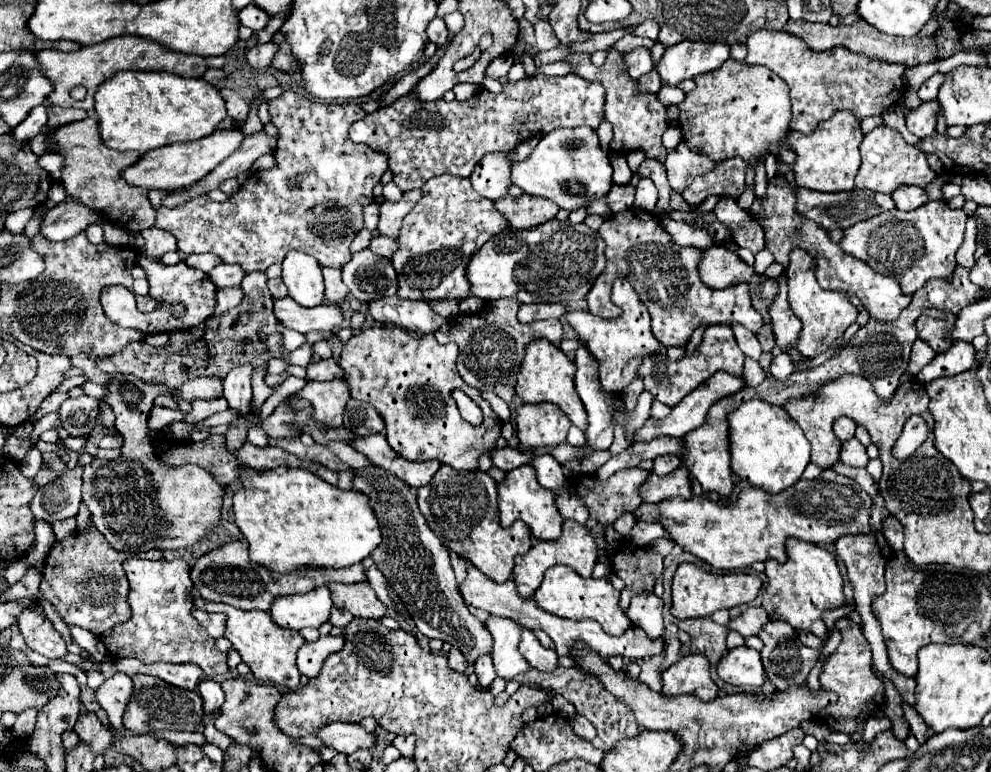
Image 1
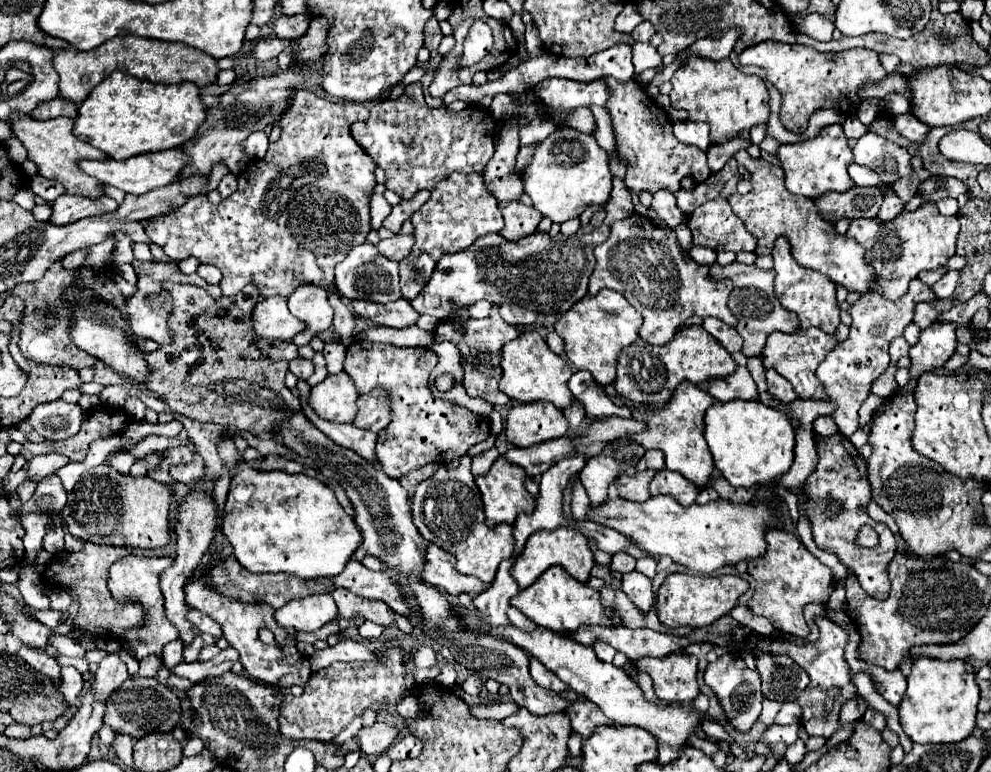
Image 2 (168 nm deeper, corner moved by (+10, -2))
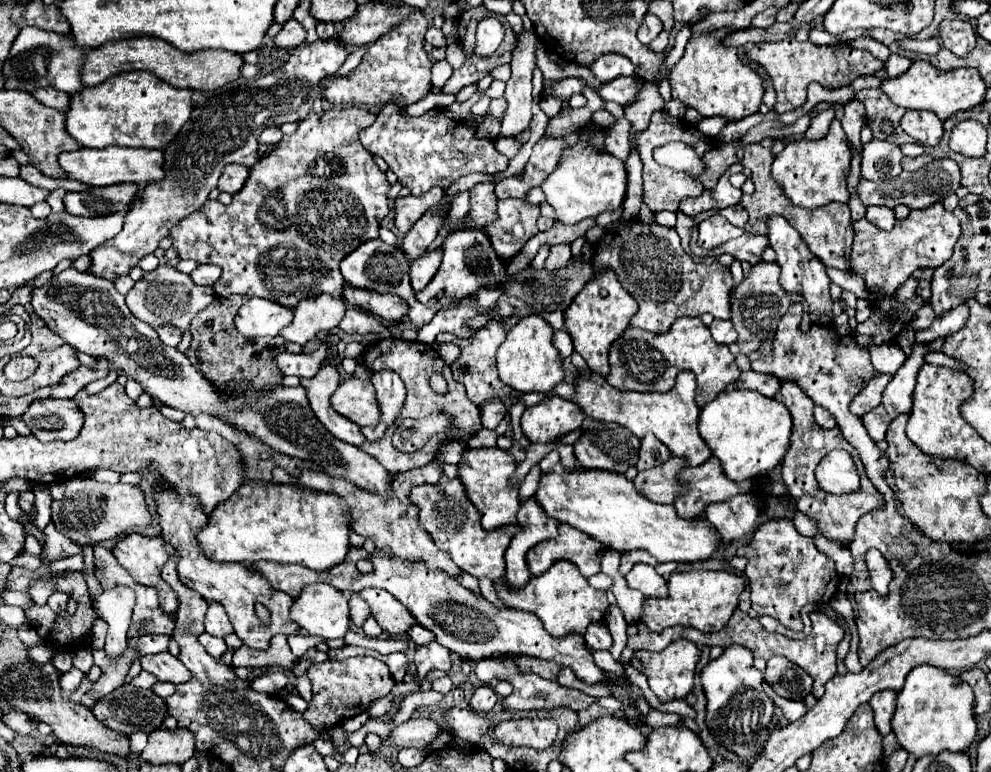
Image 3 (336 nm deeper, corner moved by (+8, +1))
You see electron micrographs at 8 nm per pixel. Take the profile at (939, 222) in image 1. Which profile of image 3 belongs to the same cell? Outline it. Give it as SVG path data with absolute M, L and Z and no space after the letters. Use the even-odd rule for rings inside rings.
M941 202L923 210L911 210L909 216L905 220L899 220L889 232L873 226L867 218L855 222L853 230L855 230L855 242L853 242L853 252L851 252L851 270L857 272L865 280L869 292L895 292L915 270L941 266L947 258L951 258L953 246L961 234L959 218L955 218L953 212L947 212Z

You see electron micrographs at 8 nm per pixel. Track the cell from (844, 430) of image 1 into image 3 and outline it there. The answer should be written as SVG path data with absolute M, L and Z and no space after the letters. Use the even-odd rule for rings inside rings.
M815 406L815 422L821 426L821 428L835 428L837 424L835 424L835 418L825 410L825 408L819 408L819 406Z

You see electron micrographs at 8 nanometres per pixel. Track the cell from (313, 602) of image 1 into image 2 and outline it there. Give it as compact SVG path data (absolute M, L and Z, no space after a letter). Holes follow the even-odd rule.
M329 593L289 601L275 611L277 625L293 627L295 631L317 631L335 617L337 605Z

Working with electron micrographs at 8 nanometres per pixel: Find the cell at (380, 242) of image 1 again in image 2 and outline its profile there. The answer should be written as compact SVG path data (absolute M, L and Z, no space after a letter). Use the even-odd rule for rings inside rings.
M393 235L377 243L377 249L381 251L381 255L393 261L401 261L403 257L407 257L411 247L413 247L413 235Z

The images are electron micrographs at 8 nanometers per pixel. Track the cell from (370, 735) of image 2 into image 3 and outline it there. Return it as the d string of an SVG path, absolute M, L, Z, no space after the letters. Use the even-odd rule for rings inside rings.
M411 718L397 728L391 730L389 742L403 748L403 746L413 746L413 748L425 748L429 742L433 742L443 728L429 718Z

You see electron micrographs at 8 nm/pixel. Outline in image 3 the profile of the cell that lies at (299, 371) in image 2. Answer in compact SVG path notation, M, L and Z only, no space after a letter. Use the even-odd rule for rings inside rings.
M321 346L313 354L287 354L281 352L275 356L275 364L283 376L303 376L311 378L317 374L321 362L327 358L327 348Z

